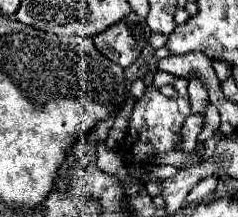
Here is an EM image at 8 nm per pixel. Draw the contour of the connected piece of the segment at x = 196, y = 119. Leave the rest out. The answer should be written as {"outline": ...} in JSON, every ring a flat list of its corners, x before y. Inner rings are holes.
{"outline":[[192,114,184,122,184,152,192,152,196,146,196,138,204,126,204,116,202,114]]}

